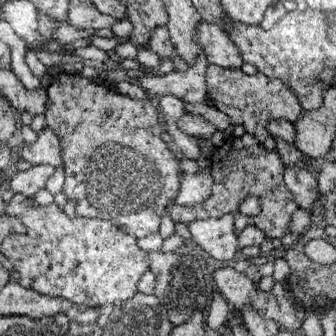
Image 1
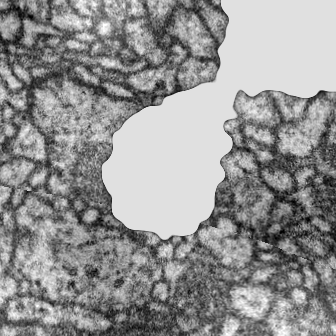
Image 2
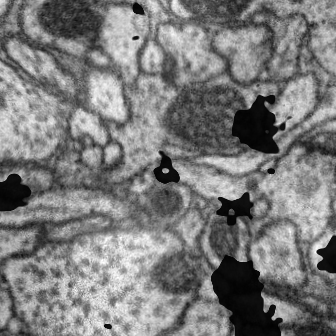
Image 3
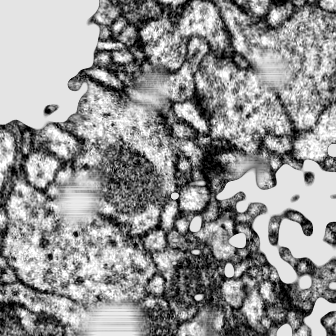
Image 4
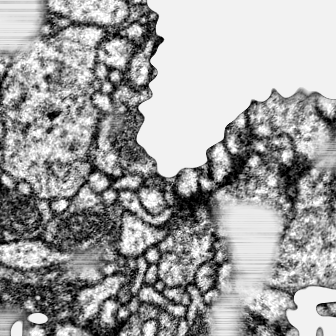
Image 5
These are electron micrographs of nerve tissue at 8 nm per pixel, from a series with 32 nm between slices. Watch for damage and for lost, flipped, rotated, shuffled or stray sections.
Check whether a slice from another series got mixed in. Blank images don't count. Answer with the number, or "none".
3

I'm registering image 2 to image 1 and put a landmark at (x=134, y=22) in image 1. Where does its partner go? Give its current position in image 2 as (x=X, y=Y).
(x=112, y=21)

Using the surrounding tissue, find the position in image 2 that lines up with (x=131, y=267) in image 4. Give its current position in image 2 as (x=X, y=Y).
(x=142, y=272)

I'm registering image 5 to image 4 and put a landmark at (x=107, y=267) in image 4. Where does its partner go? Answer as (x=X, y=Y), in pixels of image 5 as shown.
(x=50, y=153)

